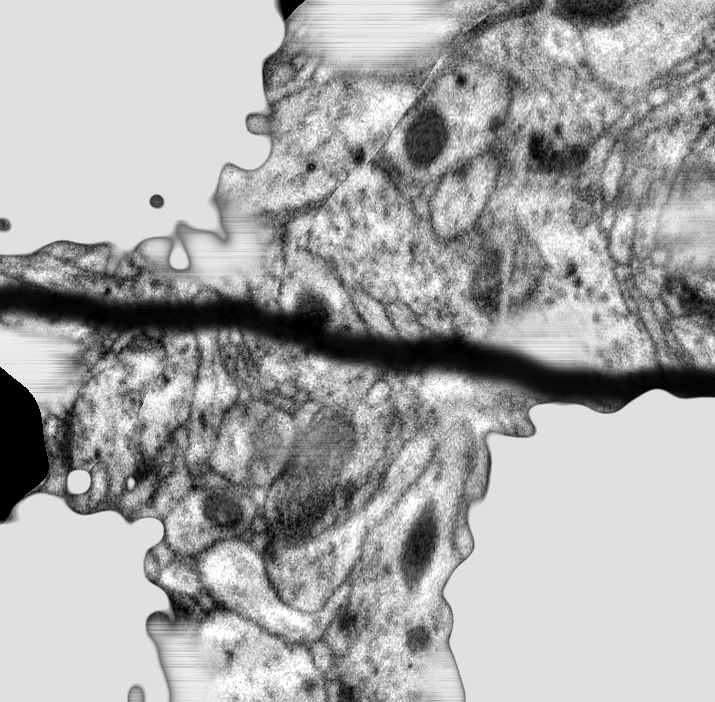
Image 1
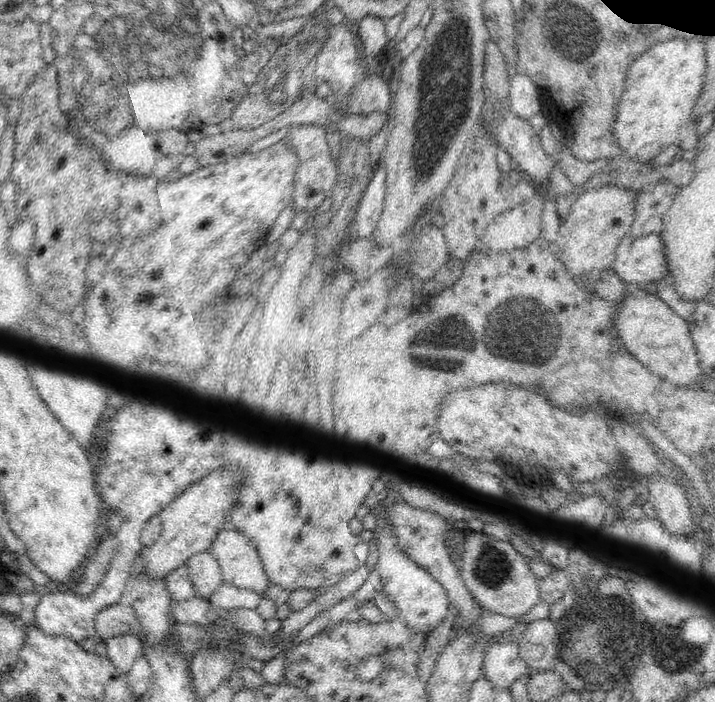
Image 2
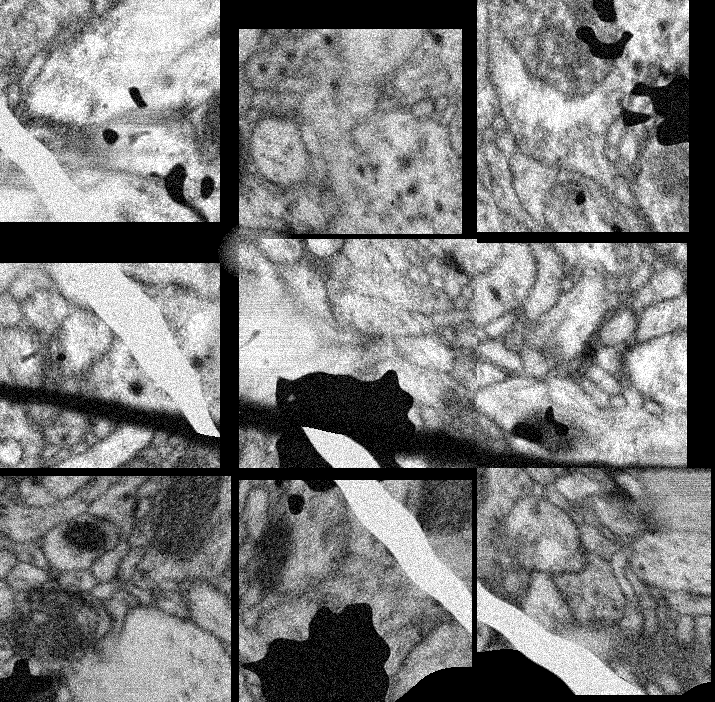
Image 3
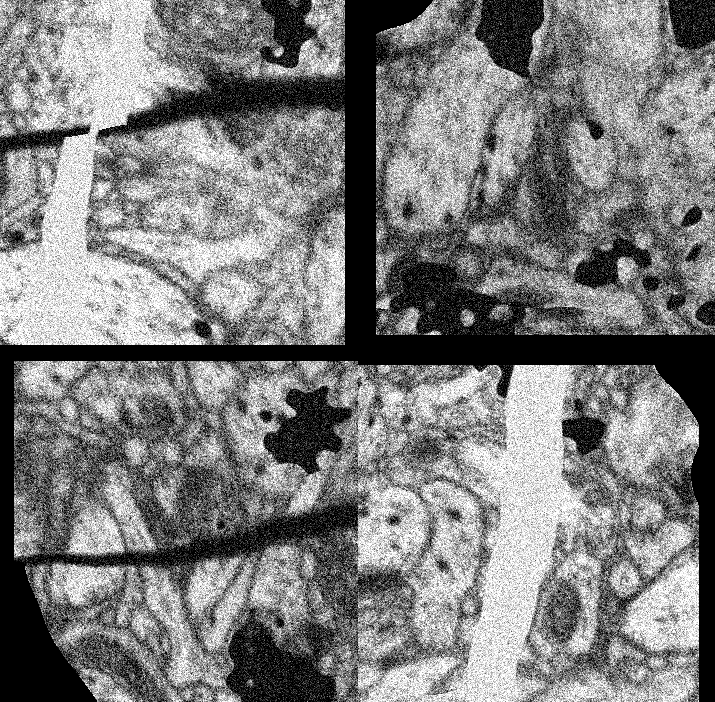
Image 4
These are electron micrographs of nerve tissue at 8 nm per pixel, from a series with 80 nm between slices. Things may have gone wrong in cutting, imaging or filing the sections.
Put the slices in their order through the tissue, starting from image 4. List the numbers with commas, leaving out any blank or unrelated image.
4, 3, 2, 1

